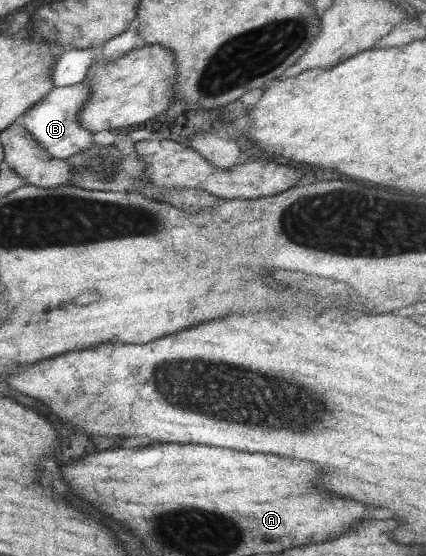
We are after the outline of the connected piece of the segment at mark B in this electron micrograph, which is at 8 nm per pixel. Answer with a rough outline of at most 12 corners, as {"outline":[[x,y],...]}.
{"outline":[[87,83],[54,86],[16,120],[51,158],[94,146]]}

